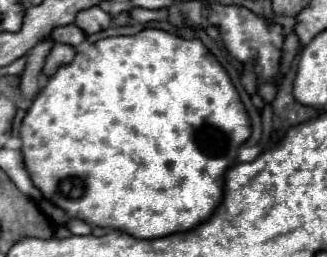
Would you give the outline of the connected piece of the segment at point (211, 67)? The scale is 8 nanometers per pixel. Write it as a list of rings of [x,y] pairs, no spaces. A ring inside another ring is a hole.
[[[146,28],[134,36],[102,38],[90,44],[88,48],[78,50],[70,64],[60,66],[58,72],[48,78],[48,84],[38,92],[20,126],[24,166],[32,178],[32,184],[42,192],[46,200],[62,208],[70,218],[82,218],[92,226],[118,228],[136,238],[162,238],[168,234],[190,230],[204,222],[220,204],[224,170],[236,162],[236,152],[248,140],[248,136],[250,120],[240,102],[240,96],[232,86],[226,70],[216,62],[216,58],[206,50],[206,46],[198,38],[184,40],[156,28]]]

